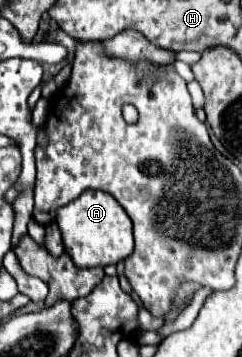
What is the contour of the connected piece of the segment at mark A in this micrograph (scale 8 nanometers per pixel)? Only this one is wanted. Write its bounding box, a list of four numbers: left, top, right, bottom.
[55,190,133,268]

